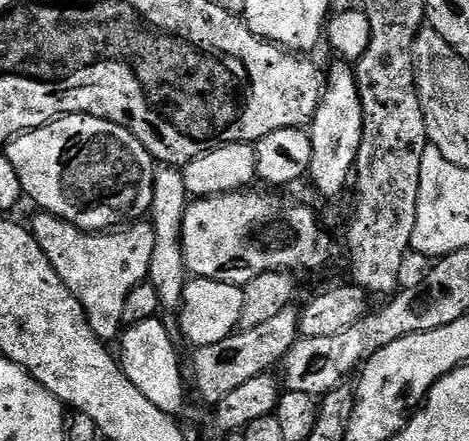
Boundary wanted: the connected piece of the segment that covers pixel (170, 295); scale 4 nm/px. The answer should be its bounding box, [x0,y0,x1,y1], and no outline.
[147,167,190,310]

